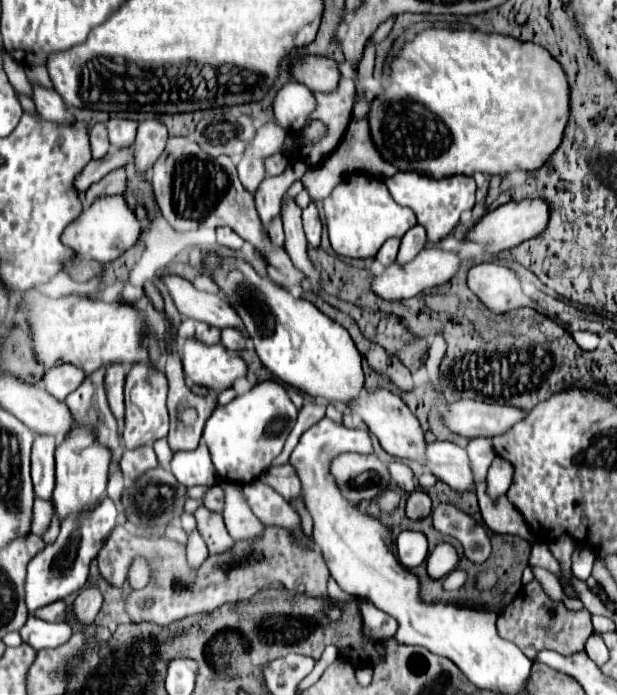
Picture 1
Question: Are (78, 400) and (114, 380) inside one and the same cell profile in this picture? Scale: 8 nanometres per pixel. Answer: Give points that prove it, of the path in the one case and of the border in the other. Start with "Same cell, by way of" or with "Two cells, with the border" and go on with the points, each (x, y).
Two cells, with the border (106, 367), (104, 388), (106, 391), (109, 409), (112, 411), (113, 417), (115, 417), (117, 422), (117, 433), (121, 436)

